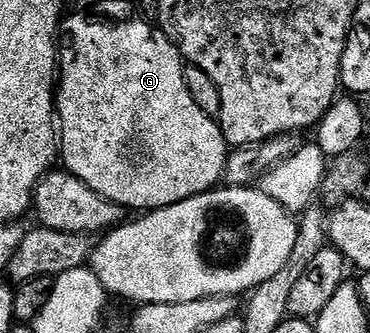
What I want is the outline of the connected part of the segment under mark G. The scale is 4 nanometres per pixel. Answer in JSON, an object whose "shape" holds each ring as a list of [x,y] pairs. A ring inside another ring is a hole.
{"shape":[[[68,16],[61,25],[61,36],[57,42],[57,145],[61,150],[61,161],[64,161],[66,172],[81,179],[93,191],[105,199],[122,205],[124,210],[139,209],[150,211],[169,207],[173,203],[181,203],[190,197],[196,197],[216,188],[224,180],[227,172],[227,154],[229,146],[223,137],[223,128],[218,120],[210,117],[201,107],[197,107],[197,99],[189,95],[189,87],[183,74],[185,62],[179,48],[163,34],[163,30],[147,21],[94,21],[91,17]]]}

